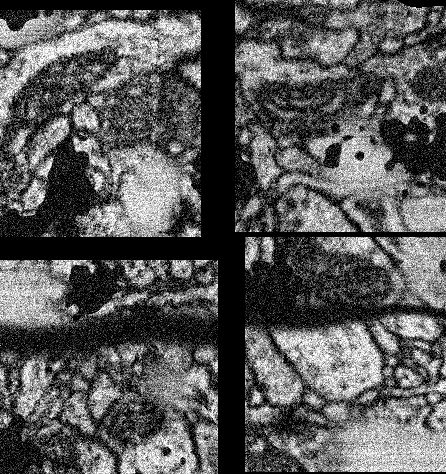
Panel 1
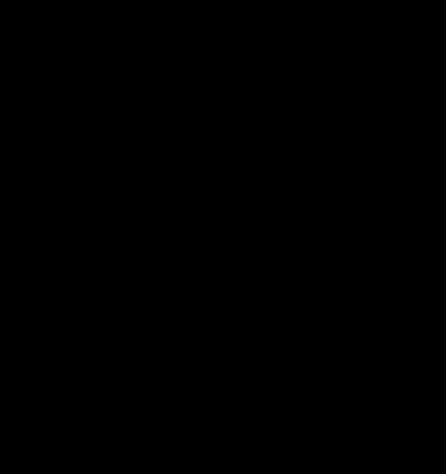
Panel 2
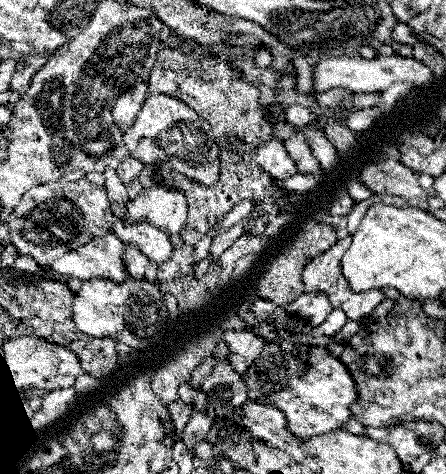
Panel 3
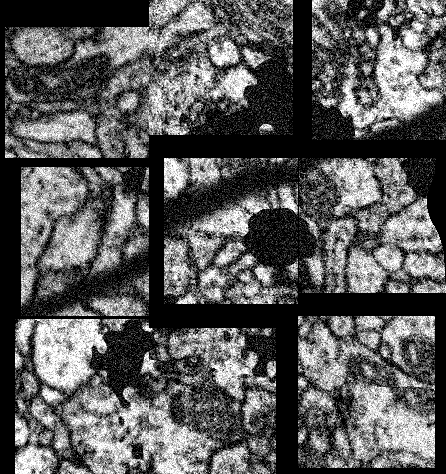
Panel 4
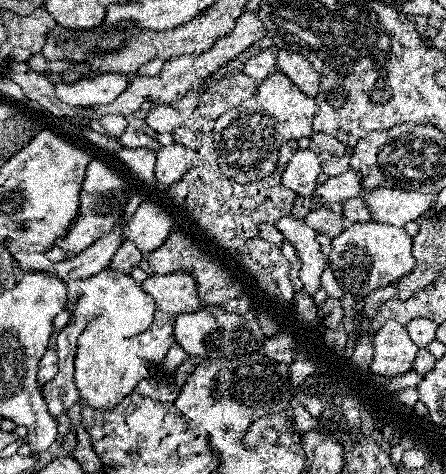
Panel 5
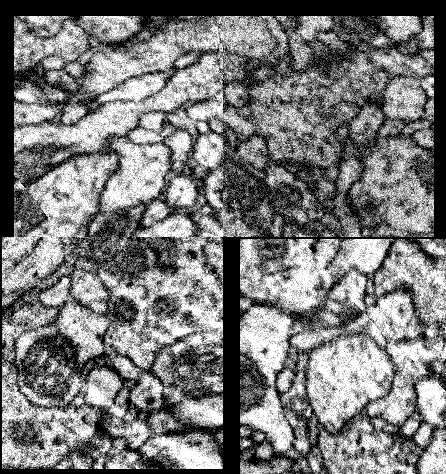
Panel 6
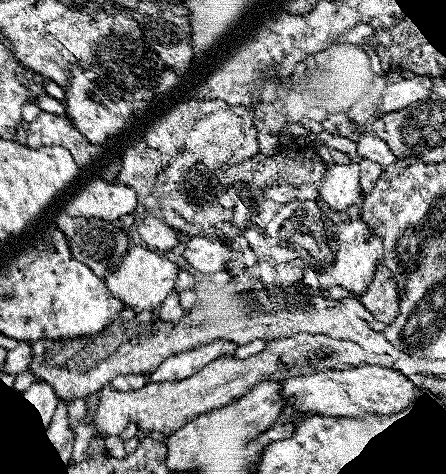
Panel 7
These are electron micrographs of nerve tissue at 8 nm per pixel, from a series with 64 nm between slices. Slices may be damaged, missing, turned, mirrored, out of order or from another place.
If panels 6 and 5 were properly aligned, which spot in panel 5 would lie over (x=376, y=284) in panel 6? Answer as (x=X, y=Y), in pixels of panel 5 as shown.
(x=154, y=266)

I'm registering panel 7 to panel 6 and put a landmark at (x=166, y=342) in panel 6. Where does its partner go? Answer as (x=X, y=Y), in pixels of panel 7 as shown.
(x=420, y=170)

